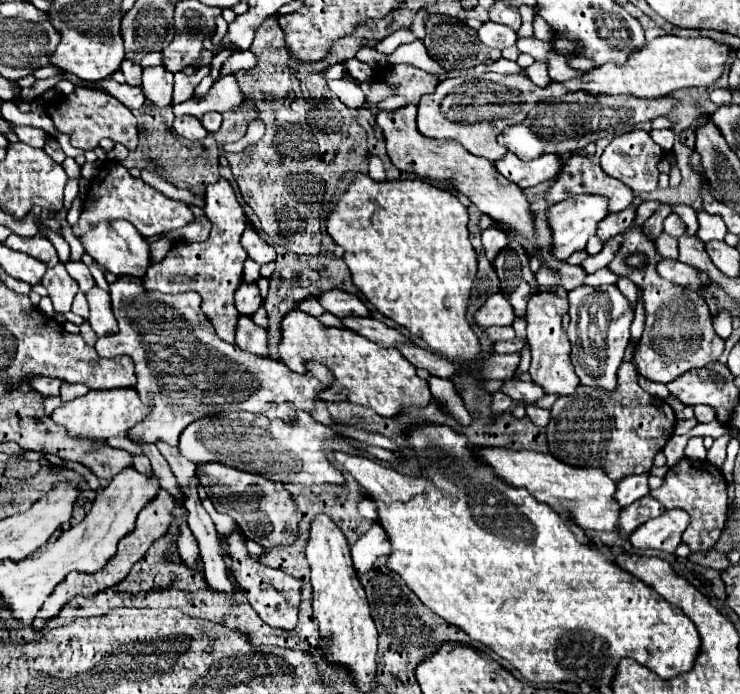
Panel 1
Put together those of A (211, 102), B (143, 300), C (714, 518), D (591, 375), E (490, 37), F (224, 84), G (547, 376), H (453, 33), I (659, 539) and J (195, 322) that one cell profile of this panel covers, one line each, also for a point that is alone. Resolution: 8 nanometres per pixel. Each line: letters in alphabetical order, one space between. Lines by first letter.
A F
B J
C
D
E
G
H
I

